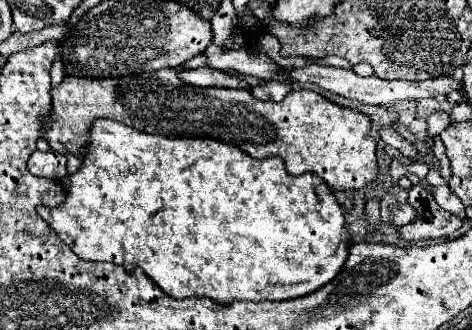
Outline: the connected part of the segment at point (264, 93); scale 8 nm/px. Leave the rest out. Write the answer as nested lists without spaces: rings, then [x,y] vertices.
[[[268,80],[257,87],[251,87],[251,93],[257,99],[273,99],[273,101],[281,101],[287,93],[291,91],[291,85],[285,85],[281,81]]]

